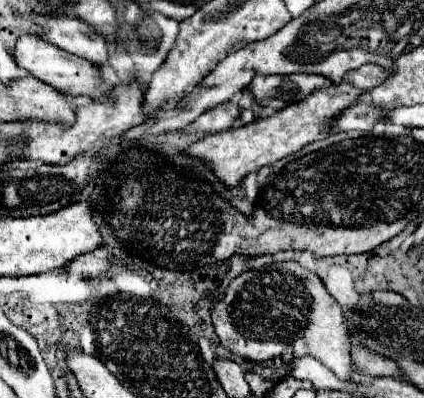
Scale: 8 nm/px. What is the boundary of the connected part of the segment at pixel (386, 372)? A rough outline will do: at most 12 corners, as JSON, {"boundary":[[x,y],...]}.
{"boundary":[[350,348],[354,372],[400,376],[396,362],[370,350]]}

